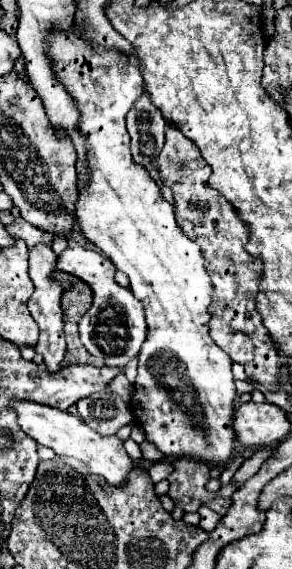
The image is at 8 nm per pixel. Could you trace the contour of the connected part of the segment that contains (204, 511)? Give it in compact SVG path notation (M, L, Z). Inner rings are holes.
M205 506L199 510L199 516L201 516L199 526L201 526L205 532L211 532L211 530L217 526L217 522L221 520L221 516L219 516L217 512L213 512L213 510L205 508Z

